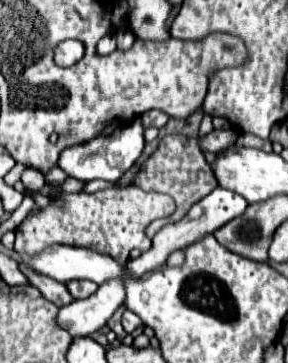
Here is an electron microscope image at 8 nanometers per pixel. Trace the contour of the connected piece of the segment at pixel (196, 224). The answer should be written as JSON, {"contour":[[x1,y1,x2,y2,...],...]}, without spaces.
{"contour":[[222,186,214,188,206,198,202,198,200,202,196,202,196,204,190,208,190,212,188,212,180,222,164,226,164,228,152,238,152,248,150,248,148,252,142,252,136,260,128,260,128,270,132,272,132,276,144,276,146,272,152,272,152,270,160,268,160,266,166,262,166,258,168,258,168,254,170,254,172,250,182,250,182,248,186,248,188,244,194,244,196,240,200,240,200,236,206,236,208,232,214,232,216,228,224,226,226,222,242,216,246,206,248,206,248,202,246,202,240,194,236,194,236,192,232,192,232,190,226,190,226,188,222,188]]}

